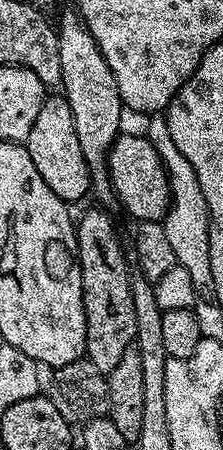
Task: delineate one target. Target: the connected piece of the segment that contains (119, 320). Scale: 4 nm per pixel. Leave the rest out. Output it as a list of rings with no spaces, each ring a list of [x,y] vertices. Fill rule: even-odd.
[[[95,207],[84,213],[75,222],[76,226],[76,258],[80,260],[82,271],[82,299],[86,311],[86,347],[84,352],[90,363],[98,367],[98,371],[108,374],[118,367],[126,347],[133,345],[136,339],[136,316],[134,315],[134,295],[132,294],[133,274],[128,273],[128,261],[124,258],[124,245],[120,242],[120,233],[116,230],[116,221],[104,207]]]

